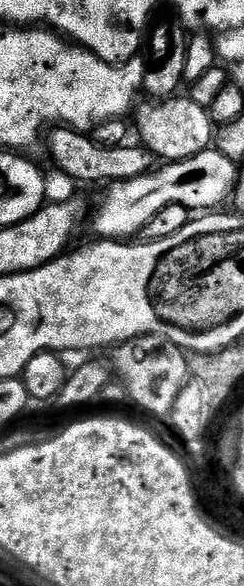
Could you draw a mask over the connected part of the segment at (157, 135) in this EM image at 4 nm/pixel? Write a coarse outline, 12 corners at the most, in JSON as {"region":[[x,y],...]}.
{"region":[[192,97],[138,102],[140,142],[161,161],[215,143],[208,110]]}

